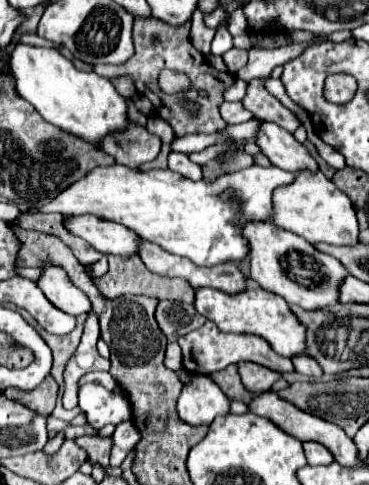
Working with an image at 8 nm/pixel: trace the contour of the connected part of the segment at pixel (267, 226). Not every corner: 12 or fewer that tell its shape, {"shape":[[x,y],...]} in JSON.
{"shape":[[247,221],[251,279],[303,309],[337,303],[345,267],[299,235]]}

